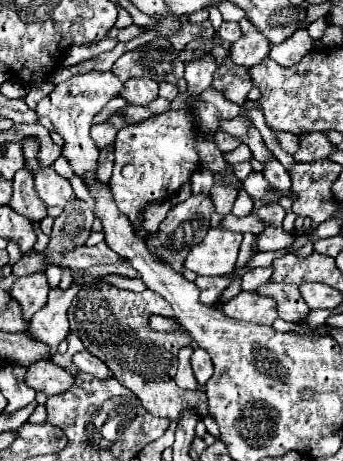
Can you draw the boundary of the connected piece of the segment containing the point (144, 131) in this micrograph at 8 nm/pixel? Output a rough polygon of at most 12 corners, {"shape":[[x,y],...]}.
{"shape":[[186,110],[116,136],[110,188],[134,227],[200,160]]}

